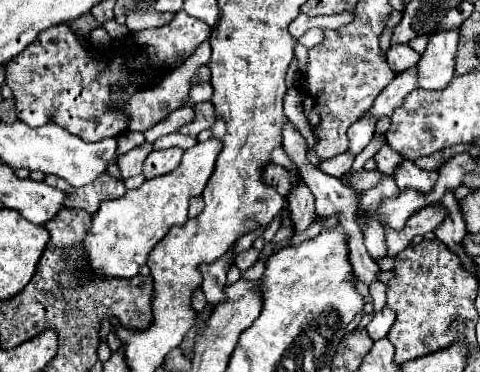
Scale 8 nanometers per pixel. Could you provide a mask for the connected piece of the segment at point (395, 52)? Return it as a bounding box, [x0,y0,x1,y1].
[386,44,420,72]

